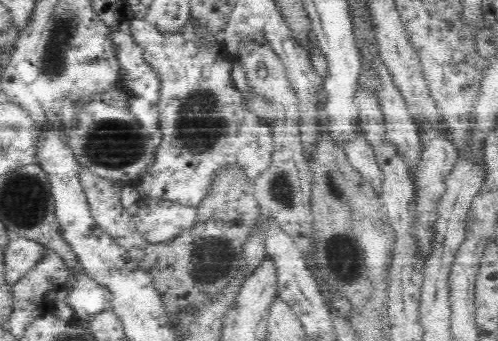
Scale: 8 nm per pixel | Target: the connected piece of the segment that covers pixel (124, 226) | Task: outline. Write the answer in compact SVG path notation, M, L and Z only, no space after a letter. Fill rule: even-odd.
M79 164L77 176L81 183L81 188L86 196L91 216L96 220L99 230L106 232L111 238L117 241L117 244L127 248L128 250L136 247L143 249L148 242L137 232L135 223L133 223L131 215L127 208L121 204L121 189L123 183L105 178L104 175L99 176L91 172L86 166Z

